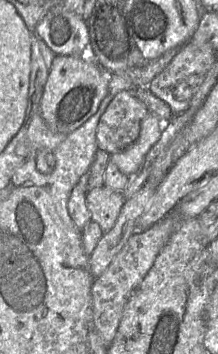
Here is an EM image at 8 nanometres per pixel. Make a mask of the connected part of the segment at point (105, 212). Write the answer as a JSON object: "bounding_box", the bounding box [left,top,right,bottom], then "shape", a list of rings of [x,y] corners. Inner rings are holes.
{"bounding_box":[86,185,125,233],"shape":[[[103,185],[87,192],[86,202],[91,220],[98,223],[102,231],[106,233],[115,225],[125,198],[122,192]]]}

